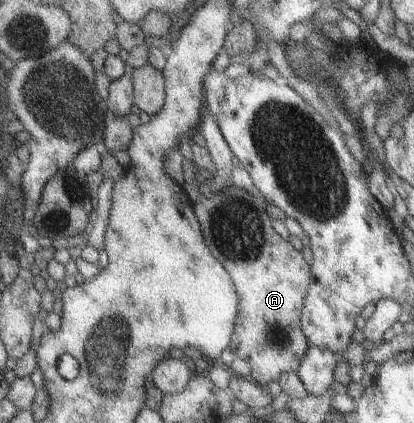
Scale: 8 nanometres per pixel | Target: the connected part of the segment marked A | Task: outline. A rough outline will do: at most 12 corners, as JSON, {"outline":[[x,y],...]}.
{"outline":[[234,185],[192,211],[238,297],[228,349],[296,371],[308,263]]}

